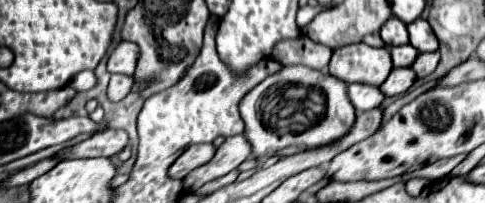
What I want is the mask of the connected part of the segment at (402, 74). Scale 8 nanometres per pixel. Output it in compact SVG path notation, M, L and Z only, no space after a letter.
M393 68L389 78L383 82L381 92L385 96L401 96L405 94L415 82L415 74L411 68Z

